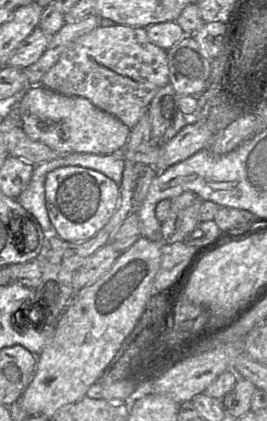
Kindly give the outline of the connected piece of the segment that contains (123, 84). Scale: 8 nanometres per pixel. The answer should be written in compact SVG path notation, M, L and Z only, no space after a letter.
M113 24L111 26L98 26L92 31L81 35L70 47L60 56L57 63L43 75L40 85L54 92L67 95L84 97L91 101L99 109L110 113L122 121L129 129L132 129L139 121L142 114L147 111L148 106L156 93L167 83L170 82L167 50L164 50L153 44L148 38L147 31L143 27L132 27L128 25Z

